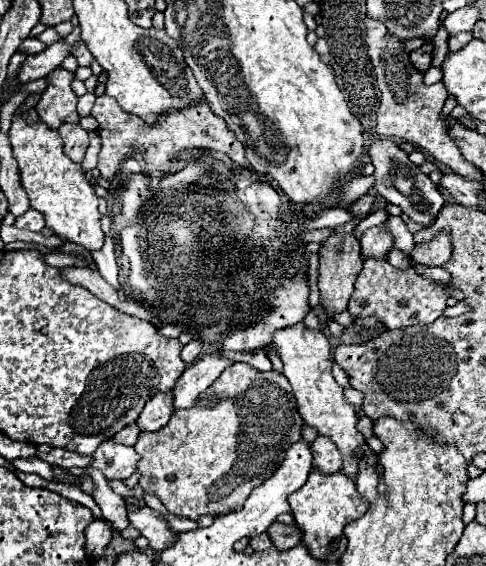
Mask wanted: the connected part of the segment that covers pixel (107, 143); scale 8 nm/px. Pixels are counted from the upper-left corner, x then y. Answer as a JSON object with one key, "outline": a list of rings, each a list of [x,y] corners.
{"outline":[[[104,94],[104,96],[96,98],[96,102],[92,106],[92,118],[98,120],[98,124],[100,124],[98,134],[102,138],[98,170],[100,170],[102,178],[108,182],[112,182],[116,178],[116,174],[120,170],[120,162],[124,158],[134,158],[134,156],[140,156],[146,162],[146,168],[150,168],[150,170],[162,170],[180,152],[194,150],[194,148],[222,152],[232,160],[232,164],[246,162],[244,146],[234,138],[234,132],[228,132],[224,120],[220,120],[218,116],[212,114],[212,110],[208,108],[206,102],[196,104],[196,108],[186,108],[184,112],[170,112],[168,116],[164,116],[164,120],[160,120],[160,124],[156,128],[148,128],[146,124],[142,124],[142,120],[138,116],[124,112],[120,108],[120,104],[116,104],[116,100],[112,100],[110,96]]]}

